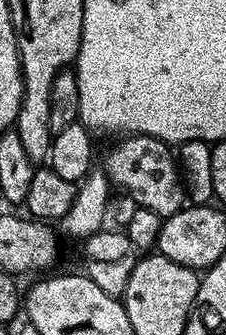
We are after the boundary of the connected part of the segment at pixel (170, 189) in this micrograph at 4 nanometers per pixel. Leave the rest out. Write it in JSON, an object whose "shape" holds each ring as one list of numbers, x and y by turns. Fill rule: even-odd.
{"shape":[[128,136,121,140,124,141,117,148,109,150,102,165,102,171,109,181,115,187,117,184,133,200,133,205,154,210,154,214,162,218,173,216,179,208,185,207,184,192,180,189,182,172,173,149,149,136]]}

